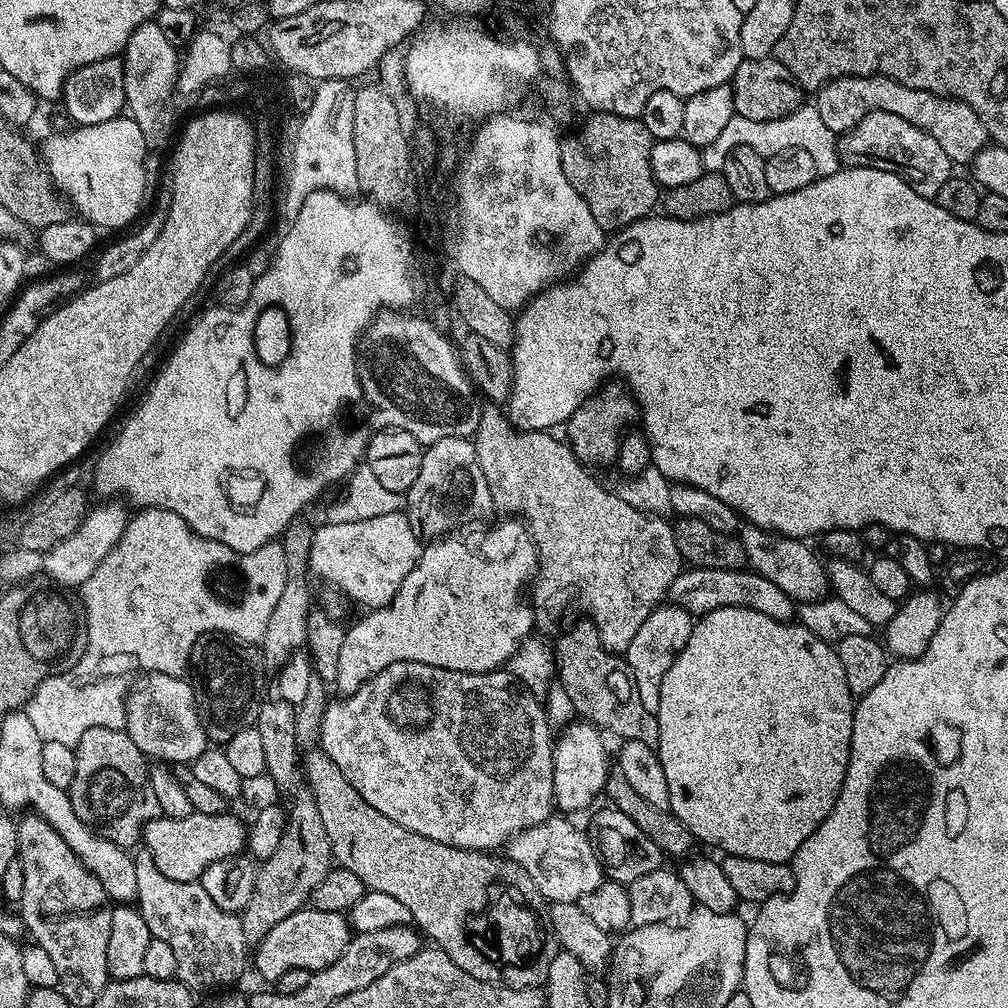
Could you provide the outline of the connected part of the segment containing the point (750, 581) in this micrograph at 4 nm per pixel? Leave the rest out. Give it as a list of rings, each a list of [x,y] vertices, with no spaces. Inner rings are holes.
[[[694,568],[681,571],[668,588],[667,599],[675,607],[684,608],[690,614],[703,614],[718,608],[749,608],[766,614],[766,618],[791,621],[794,616],[794,601],[770,578],[762,578],[757,572],[740,568]]]

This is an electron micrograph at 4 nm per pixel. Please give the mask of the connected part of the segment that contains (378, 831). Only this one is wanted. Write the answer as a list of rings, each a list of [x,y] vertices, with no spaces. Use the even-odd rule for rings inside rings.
[[[327,751],[312,752],[308,757],[306,755],[302,760],[302,772],[308,778],[307,787],[316,798],[316,805],[322,814],[322,824],[326,826],[326,834],[330,834],[330,842],[332,843],[332,854],[335,863],[339,867],[353,871],[362,878],[368,890],[381,892],[382,894],[390,894],[390,898],[394,898],[397,902],[402,902],[402,906],[406,906],[406,910],[410,910],[412,915],[412,924],[420,929],[426,936],[427,934],[444,947],[444,952],[457,965],[459,971],[470,974],[474,978],[483,980],[486,984],[495,984],[506,988],[530,988],[533,990],[547,985],[548,971],[550,970],[550,962],[556,957],[558,951],[558,943],[554,932],[552,931],[549,921],[542,918],[536,913],[536,908],[532,905],[531,896],[534,896],[533,889],[520,885],[521,873],[515,869],[506,870],[504,864],[500,860],[495,860],[495,855],[488,852],[471,852],[468,848],[455,848],[454,846],[446,846],[442,842],[434,842],[430,838],[426,838],[422,834],[414,834],[410,830],[406,830],[406,826],[398,826],[398,822],[394,822],[390,818],[386,818],[386,814],[378,814],[378,810],[374,810],[374,806],[370,806],[370,802],[366,802],[366,798],[362,798],[362,794],[358,794],[358,790],[354,790],[354,786],[342,774],[342,770],[328,757]]]

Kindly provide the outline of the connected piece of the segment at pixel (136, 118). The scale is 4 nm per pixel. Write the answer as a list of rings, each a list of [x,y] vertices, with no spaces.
[[[149,22],[140,26],[129,38],[128,47],[124,49],[122,59],[125,66],[127,115],[134,122],[138,122],[146,136],[155,138],[155,136],[162,135],[164,132],[164,103],[177,91],[177,80],[181,76],[182,56],[177,45],[172,44],[170,38],[166,38],[166,34],[162,34],[162,26],[158,22]]]

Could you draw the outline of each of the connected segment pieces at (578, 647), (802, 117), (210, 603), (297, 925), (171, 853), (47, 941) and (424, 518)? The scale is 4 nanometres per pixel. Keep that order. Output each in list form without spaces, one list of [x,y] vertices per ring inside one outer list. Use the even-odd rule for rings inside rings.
[[[564,636],[557,644],[554,644],[554,672],[558,677],[558,684],[564,687],[564,696],[581,712],[579,714],[587,723],[600,729],[608,724],[604,732],[610,728],[616,728],[617,732],[632,732],[632,720],[624,720],[624,712],[628,708],[620,708],[616,704],[616,696],[612,696],[612,688],[604,684],[604,664],[606,652],[603,647],[591,648],[572,636]]]
[[[815,106],[795,108],[793,112],[789,112],[786,116],[780,116],[777,120],[733,119],[731,124],[725,125],[724,129],[720,131],[720,137],[714,144],[716,148],[725,147],[724,149],[729,146],[745,144],[765,158],[787,148],[801,148],[806,154],[810,154],[820,176],[834,174],[841,167],[840,157],[836,154],[836,141],[833,133],[829,132],[824,125]]]
[[[146,508],[137,511],[129,519],[128,529],[124,531],[124,536],[120,543],[116,545],[116,549],[100,563],[98,570],[94,570],[94,574],[90,574],[90,578],[86,578],[86,582],[82,585],[84,614],[88,618],[88,649],[84,652],[83,658],[70,671],[61,672],[59,676],[48,676],[36,687],[36,693],[29,698],[26,705],[30,722],[34,722],[34,730],[38,730],[38,734],[44,739],[44,742],[62,742],[74,746],[80,741],[82,734],[86,734],[86,730],[94,730],[95,728],[123,729],[126,724],[126,696],[125,693],[112,692],[112,687],[116,684],[116,680],[112,676],[124,676],[127,672],[136,672],[141,668],[144,674],[161,672],[167,676],[183,677],[185,675],[184,671],[188,668],[188,659],[192,656],[192,647],[195,646],[196,639],[199,636],[206,635],[207,632],[229,632],[232,635],[229,637],[240,642],[263,641],[274,606],[278,605],[278,598],[282,595],[286,578],[286,557],[280,542],[267,544],[253,552],[235,552],[221,546],[217,540],[208,540],[205,536],[200,536],[189,526],[187,521],[170,510]]]
[[[305,906],[290,914],[290,918],[282,918],[278,926],[265,934],[264,939],[259,941],[260,953],[257,956],[255,953],[254,964],[260,967],[261,974],[268,980],[276,980],[299,968],[305,968],[308,974],[320,972],[342,958],[353,935],[349,917],[345,913],[327,913],[313,906]]]
[[[193,811],[191,816],[186,818],[174,818],[173,816],[161,815],[154,819],[144,828],[142,844],[146,851],[154,858],[154,864],[166,878],[174,878],[178,882],[196,882],[214,862],[219,860],[229,860],[232,856],[241,855],[246,848],[246,824],[239,820],[238,817],[232,816],[228,812],[223,812],[217,816],[202,814]]]
[[[46,822],[41,823],[41,828],[19,829],[18,859],[26,874],[26,886],[18,901],[23,927],[32,930],[31,939],[58,966],[61,985],[77,1001],[95,1000],[110,982],[106,952],[114,904],[107,890],[74,854],[62,834]]]
[[[466,436],[438,438],[438,442],[427,445],[423,470],[411,491],[410,500],[416,503],[419,531],[425,537],[432,536],[428,538],[445,537],[463,521],[483,521],[494,512],[490,486],[486,486],[482,466],[476,461],[476,445]]]

